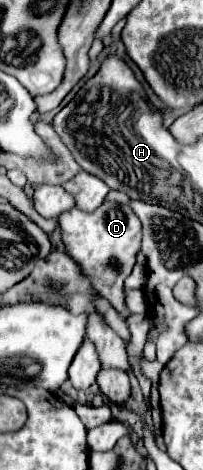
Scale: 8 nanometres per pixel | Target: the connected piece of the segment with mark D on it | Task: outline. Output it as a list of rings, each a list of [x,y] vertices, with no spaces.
[[[105,201],[93,213],[73,207],[61,213],[59,227],[67,255],[71,255],[81,265],[95,289],[99,289],[99,293],[117,309],[121,319],[125,319],[129,311],[125,307],[123,281],[131,275],[143,239],[143,227],[135,211],[129,205],[119,205],[113,201]]]

